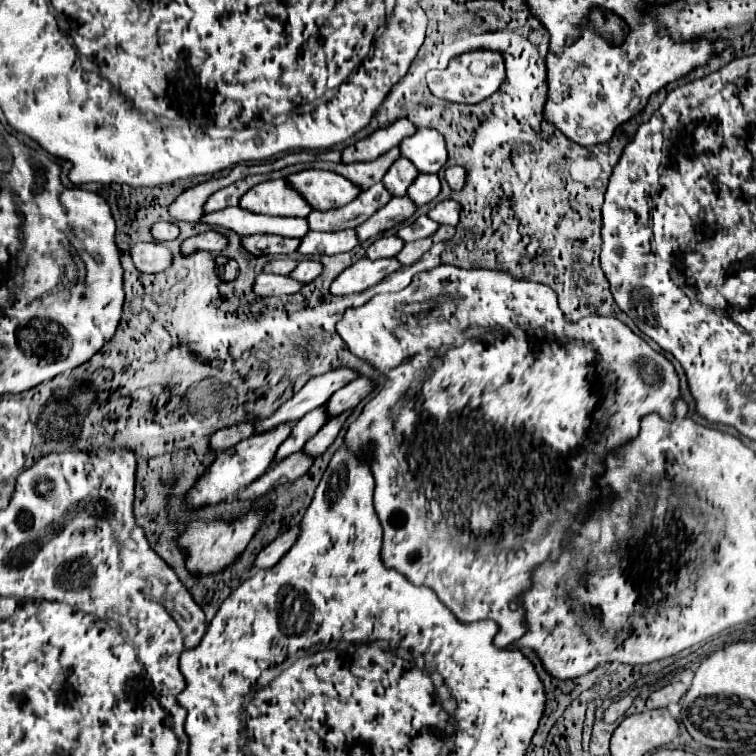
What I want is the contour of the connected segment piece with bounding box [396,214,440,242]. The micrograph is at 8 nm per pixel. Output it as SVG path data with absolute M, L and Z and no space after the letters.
M424 214L424 216L418 216L412 224L402 226L402 228L396 232L396 236L400 236L404 242L414 242L414 240L432 236L438 228L440 228L440 224L438 224L438 222L432 222L432 220Z

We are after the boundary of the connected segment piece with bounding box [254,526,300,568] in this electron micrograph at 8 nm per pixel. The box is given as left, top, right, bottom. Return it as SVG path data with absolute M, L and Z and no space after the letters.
M294 526L294 528L290 528L288 532L280 534L274 542L270 542L270 544L256 556L254 566L256 566L256 568L272 568L272 566L294 546L298 534L300 534L300 528L298 528L298 526Z

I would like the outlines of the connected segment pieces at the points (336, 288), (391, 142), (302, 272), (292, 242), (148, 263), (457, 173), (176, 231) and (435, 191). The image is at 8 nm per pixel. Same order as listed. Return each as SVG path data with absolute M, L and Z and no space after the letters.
M360 258L356 264L346 268L330 286L330 292L334 296L346 296L346 294L356 294L364 292L370 286L376 286L382 282L388 274L400 270L402 264L396 258L384 258L384 260L370 260L370 258Z
M400 118L394 124L390 124L386 128L378 128L370 136L366 136L366 138L358 140L356 144L350 144L348 148L344 148L342 162L370 162L370 160L376 160L378 156L382 156L390 148L398 146L404 138L412 136L414 130L416 130L416 126L410 120Z
M306 258L298 264L298 268L290 274L292 278L296 278L298 282L312 282L312 278L318 278L320 276L320 270L324 266L320 266L320 262L312 260L312 258Z
M254 234L242 238L242 244L254 256L274 256L274 254L294 254L300 246L298 238L280 238L272 234Z
M136 244L132 250L132 260L140 272L156 274L172 264L172 252L162 244Z
M450 166L446 168L446 180L452 190L462 190L466 182L466 170L462 166Z
M158 222L152 226L152 234L156 240L164 242L164 240L174 240L180 236L180 228L172 222Z
M420 174L420 178L416 178L414 184L408 188L408 196L416 206L424 206L440 194L440 188L442 184L436 174Z

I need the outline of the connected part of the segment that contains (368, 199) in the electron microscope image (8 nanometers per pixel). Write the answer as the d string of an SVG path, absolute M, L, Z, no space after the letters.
M380 182L380 184L370 186L368 190L364 190L356 200L352 200L350 204L346 204L342 208L334 208L334 210L320 212L320 216L314 210L308 216L310 230L318 230L318 222L328 232L342 230L342 228L356 228L366 218L370 218L376 210L380 210L384 204L388 204L390 198L392 198L392 194L388 194L388 190L384 188L384 184Z

